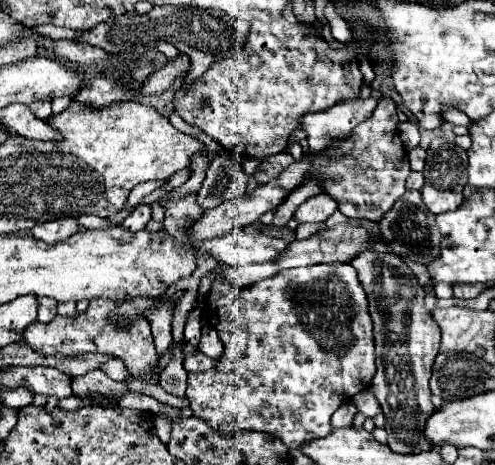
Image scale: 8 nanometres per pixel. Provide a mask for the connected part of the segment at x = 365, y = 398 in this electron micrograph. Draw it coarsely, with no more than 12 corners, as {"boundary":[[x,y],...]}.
{"boundary":[[366,389],[352,397],[364,417],[380,413],[380,405]]}

